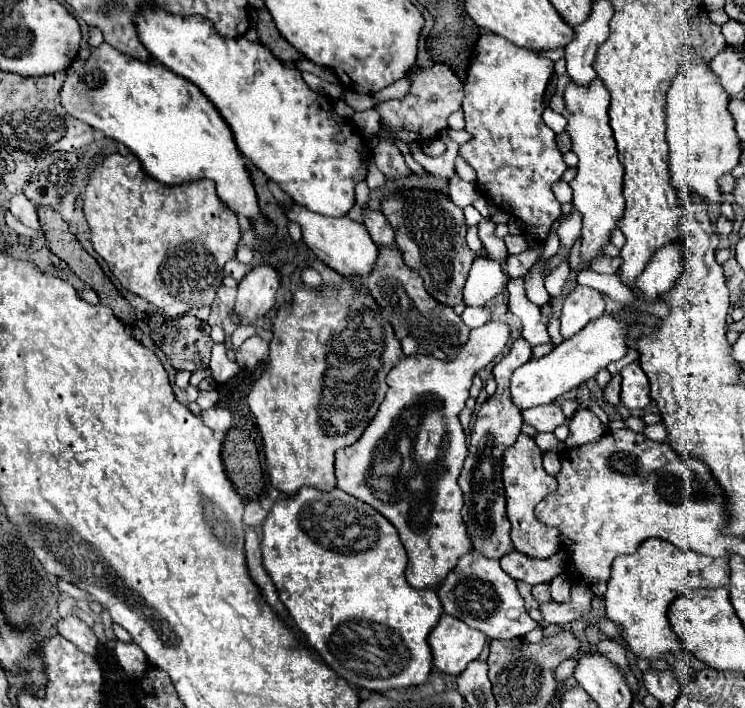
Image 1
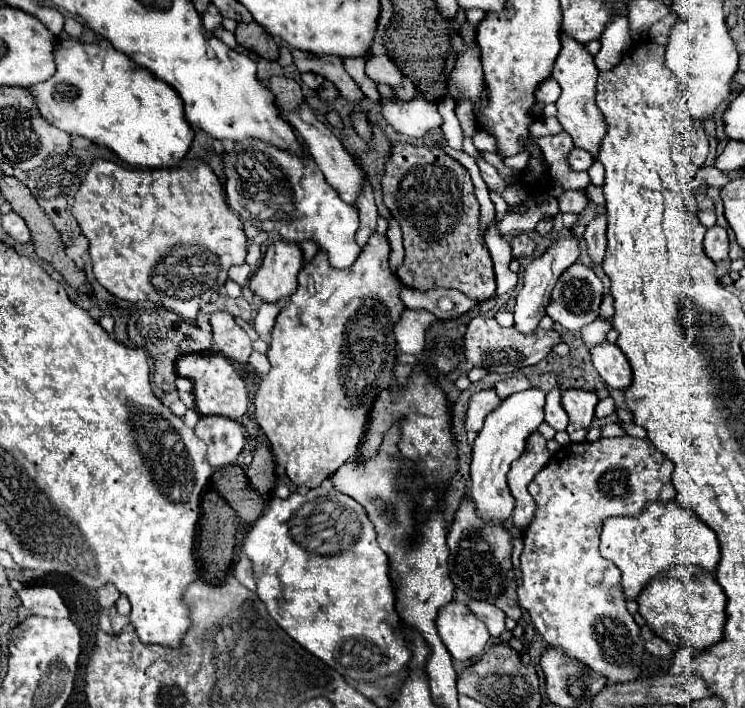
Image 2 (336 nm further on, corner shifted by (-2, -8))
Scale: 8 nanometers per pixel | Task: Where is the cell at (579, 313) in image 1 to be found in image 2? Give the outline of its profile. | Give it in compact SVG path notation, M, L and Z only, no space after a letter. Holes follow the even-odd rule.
M574 264L574 266L570 266L566 270L566 274L562 274L562 278L558 280L558 286L554 286L550 306L546 306L546 314L554 322L558 322L562 328L578 332L580 328L584 328L586 324L590 324L590 322L594 322L598 318L602 292L604 292L602 282L594 274L594 270L584 266L584 264Z

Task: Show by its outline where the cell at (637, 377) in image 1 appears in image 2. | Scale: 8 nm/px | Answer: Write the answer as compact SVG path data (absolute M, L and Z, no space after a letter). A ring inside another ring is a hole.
M602 342L602 346L594 346L590 354L592 354L594 368L598 370L606 386L616 390L626 390L632 384L630 362L616 344Z

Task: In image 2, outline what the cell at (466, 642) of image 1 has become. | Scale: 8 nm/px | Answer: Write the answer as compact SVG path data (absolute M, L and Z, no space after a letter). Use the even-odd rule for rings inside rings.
M450 602L440 610L436 628L450 656L458 662L476 660L490 640L488 628L460 602Z

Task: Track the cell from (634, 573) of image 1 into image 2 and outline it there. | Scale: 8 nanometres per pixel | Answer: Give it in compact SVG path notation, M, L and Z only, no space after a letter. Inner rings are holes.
M674 500L666 504L648 504L640 516L608 518L600 536L600 552L612 560L622 572L622 588L628 600L638 600L644 586L668 568L678 564L696 564L708 572L720 562L720 544L716 534L690 510L678 506Z

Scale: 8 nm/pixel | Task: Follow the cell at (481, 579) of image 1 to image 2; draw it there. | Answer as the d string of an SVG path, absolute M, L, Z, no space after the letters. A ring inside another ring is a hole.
M470 600L468 602L468 608L478 616L478 620L482 620L488 628L488 632L496 638L500 636L506 626L504 626L504 620L506 620L506 614L492 602L486 602L486 600Z

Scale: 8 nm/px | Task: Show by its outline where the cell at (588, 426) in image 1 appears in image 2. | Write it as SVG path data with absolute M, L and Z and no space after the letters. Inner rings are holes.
M564 390L562 394L562 406L570 416L568 424L568 434L572 442L584 442L586 434L590 430L590 422L594 418L594 408L596 408L596 394L586 392L586 390Z

